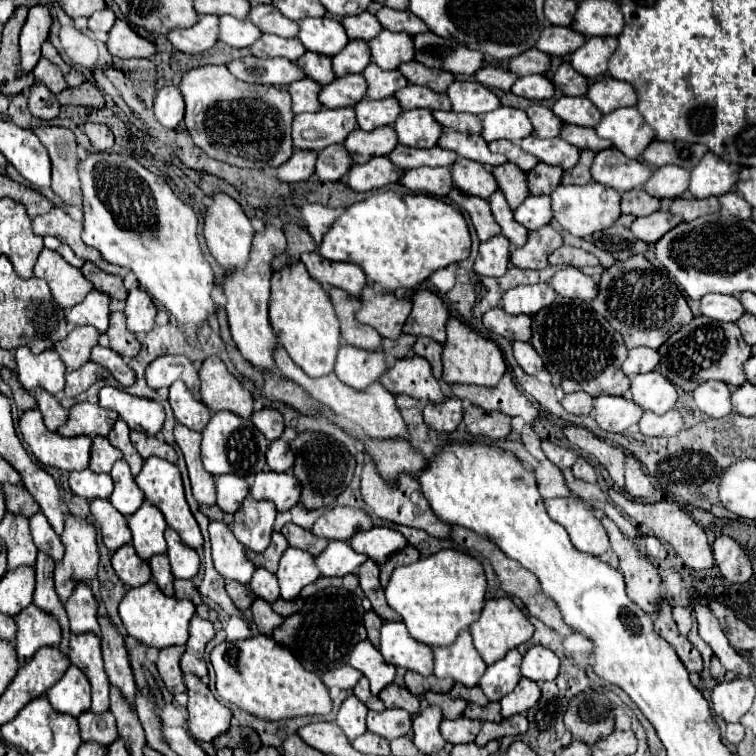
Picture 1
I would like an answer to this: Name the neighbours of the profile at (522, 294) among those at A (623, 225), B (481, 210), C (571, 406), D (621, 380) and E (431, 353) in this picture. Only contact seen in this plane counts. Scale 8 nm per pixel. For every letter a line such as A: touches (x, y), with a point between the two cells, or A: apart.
A: apart
B: apart
C: apart
D: touches (544, 306)
E: apart

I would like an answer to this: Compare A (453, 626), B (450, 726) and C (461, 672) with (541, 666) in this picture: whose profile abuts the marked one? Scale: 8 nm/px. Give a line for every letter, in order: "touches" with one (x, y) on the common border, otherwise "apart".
A: apart
B: apart
C: apart

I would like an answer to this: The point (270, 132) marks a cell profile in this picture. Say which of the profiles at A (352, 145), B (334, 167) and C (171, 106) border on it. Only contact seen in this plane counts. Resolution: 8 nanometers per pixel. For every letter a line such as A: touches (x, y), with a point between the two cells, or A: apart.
A: apart
B: apart
C: touches (183, 101)

